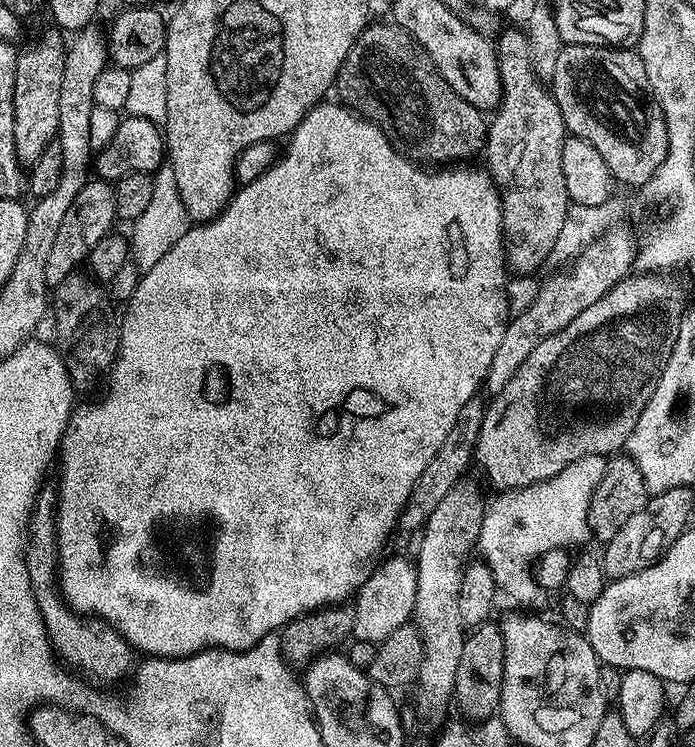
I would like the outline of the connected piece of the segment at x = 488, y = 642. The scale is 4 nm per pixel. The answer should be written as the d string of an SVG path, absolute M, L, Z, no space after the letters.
M496 622L479 624L465 635L462 659L454 674L454 704L460 707L459 715L472 722L497 715L504 677L504 633Z

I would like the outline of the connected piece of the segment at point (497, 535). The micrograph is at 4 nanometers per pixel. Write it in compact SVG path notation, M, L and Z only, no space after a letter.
M549 479L552 484L543 480L530 485L532 496L540 492L540 500L528 500L528 512L524 512L524 500L520 500L520 496L489 503L484 509L478 541L479 555L490 566L497 589L501 593L509 592L518 603L525 604L528 610L540 610L550 600L549 593L536 586L532 569L535 560L546 554L546 550L576 546L576 524L572 524L568 516L560 516L560 508L556 508L556 484L560 484L560 480Z

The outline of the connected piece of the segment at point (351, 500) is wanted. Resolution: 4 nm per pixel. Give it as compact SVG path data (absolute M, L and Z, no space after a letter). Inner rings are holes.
M318 103L305 114L304 121L287 137L288 145L282 148L283 154L277 155L270 170L266 170L262 178L254 178L254 182L237 187L232 193L232 200L220 211L216 219L193 223L182 238L141 275L140 284L127 301L128 313L119 321L120 349L110 373L112 389L105 394L104 400L98 401L97 404L84 404L81 408L79 405L73 411L72 421L64 431L64 439L58 453L60 484L58 483L56 509L56 555L60 595L76 612L107 621L128 639L128 643L137 653L148 652L144 654L152 658L193 656L196 652L203 652L205 648L229 648L232 652L245 652L262 638L279 633L284 625L303 616L305 612L339 605L347 601L344 600L347 596L348 599L355 597L381 559L380 551L383 550L392 528L394 532L397 527L400 511L410 498L410 490L414 490L414 482L422 478L422 470L426 470L426 465L432 461L434 454L438 454L442 442L446 442L446 434L454 430L454 422L462 406L477 399L479 392L476 391L487 381L490 362L494 362L494 354L498 351L498 346L502 346L502 334L506 334L510 319L510 269L504 254L504 211L500 205L500 189L496 187L495 180L483 167L480 169L456 166L451 170L427 172L424 169L427 167L405 156L377 124L356 115L343 103L328 103ZM408 180L414 180L414 188L408 188ZM296 188L328 188L328 196L344 196L344 188L352 188L352 196L384 196L384 204L336 204L336 212L320 212L320 220L328 220L328 228L360 228L360 236L336 236L336 244L328 244L328 252L320 252L320 244L312 244L312 260L304 260L304 244L296 244L296 236L304 236L304 228L320 228L320 220L304 220L304 204L280 204L280 196L296 196Z

